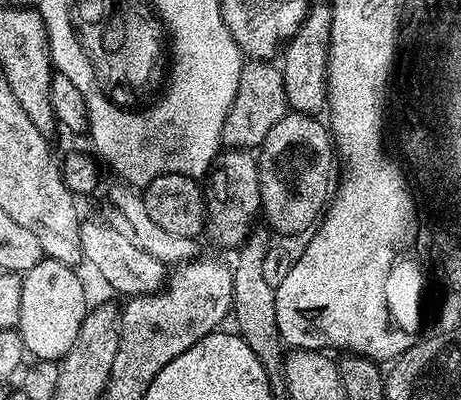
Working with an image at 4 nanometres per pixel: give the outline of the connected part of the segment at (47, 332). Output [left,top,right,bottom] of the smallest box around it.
[19,258,90,360]

